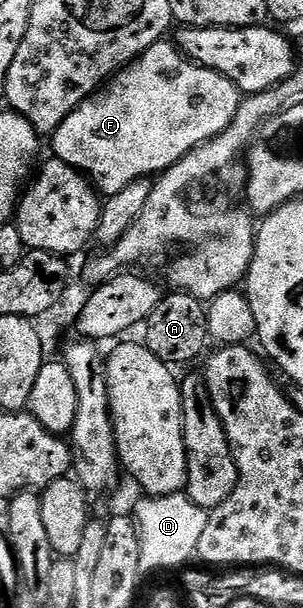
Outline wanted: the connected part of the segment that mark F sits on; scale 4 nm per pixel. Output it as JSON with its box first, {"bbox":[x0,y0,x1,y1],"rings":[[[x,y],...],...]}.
{"bbox":[52,38,244,196],"rings":[[[163,38],[154,44],[148,51],[137,56],[134,60],[131,60],[121,72],[117,73],[103,87],[101,90],[89,96],[84,103],[81,104],[76,110],[72,110],[72,114],[68,114],[68,118],[64,118],[64,122],[60,122],[60,126],[52,134],[52,140],[54,140],[54,152],[53,155],[57,159],[62,160],[68,166],[72,166],[77,172],[85,174],[96,185],[99,193],[111,196],[116,194],[120,190],[124,190],[124,186],[128,186],[128,182],[136,182],[143,178],[153,177],[155,174],[161,174],[166,169],[177,164],[178,161],[183,160],[191,150],[198,148],[201,144],[205,144],[206,141],[211,140],[212,137],[220,135],[225,128],[232,122],[232,118],[236,118],[236,110],[238,105],[242,103],[244,96],[243,93],[238,91],[238,87],[232,82],[228,82],[228,78],[224,78],[220,74],[216,74],[210,68],[205,68],[199,64],[194,63],[193,60],[189,60],[184,55],[181,48],[177,43],[171,42],[169,39]]]}

